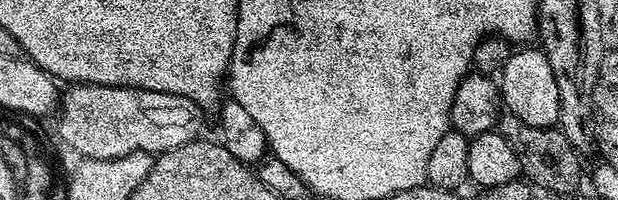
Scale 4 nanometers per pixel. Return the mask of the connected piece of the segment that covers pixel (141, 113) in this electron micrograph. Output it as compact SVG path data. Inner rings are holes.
M72 84L63 91L58 106L60 114L60 138L72 150L80 153L81 159L114 160L118 156L130 156L130 152L150 152L159 156L165 150L173 150L193 141L200 130L201 107L195 106L182 96L166 92L150 92L125 86L99 86L98 84Z

